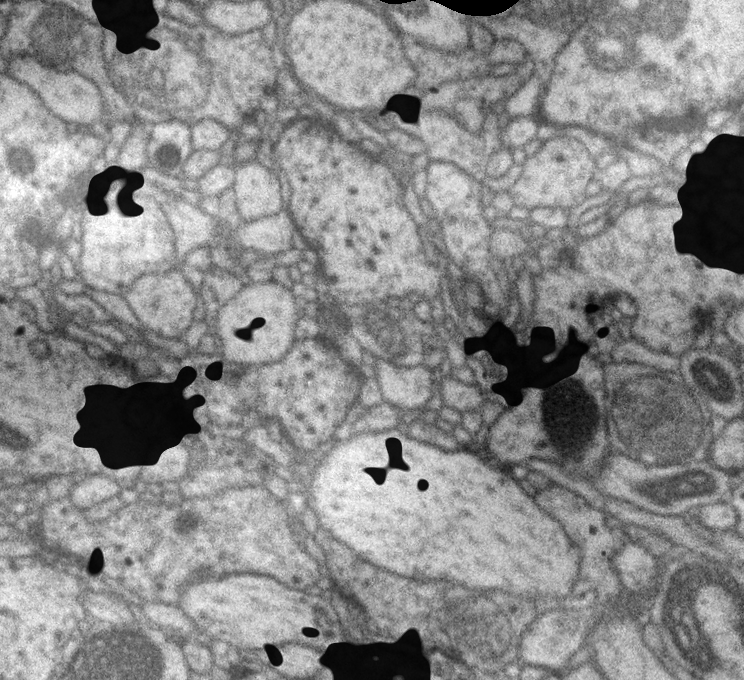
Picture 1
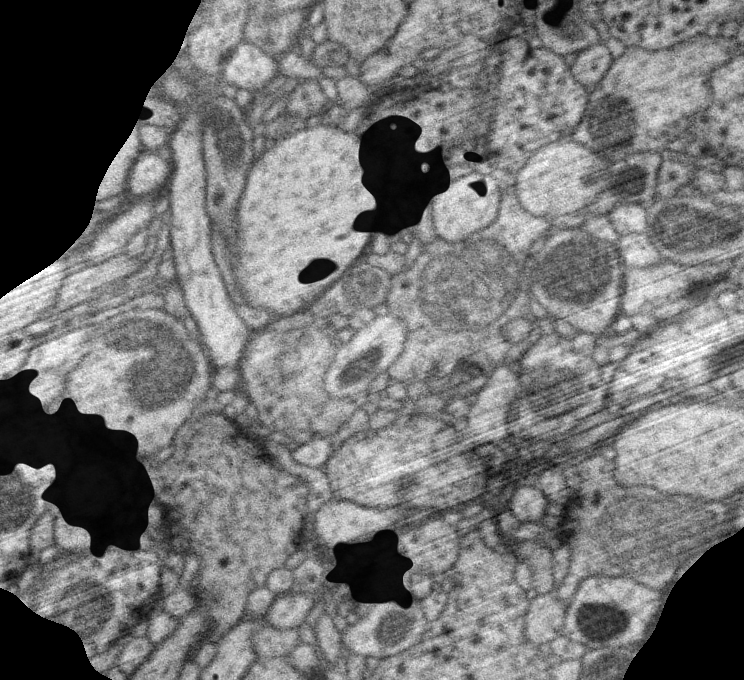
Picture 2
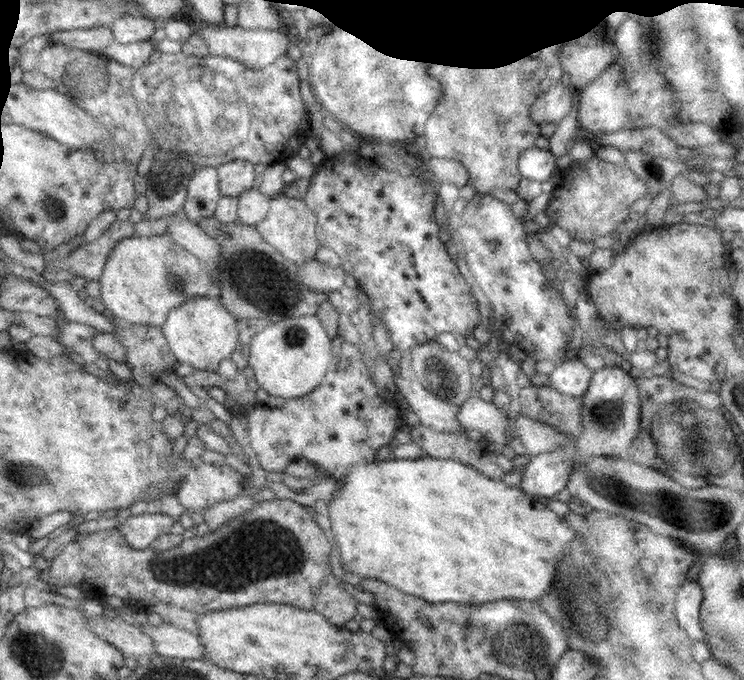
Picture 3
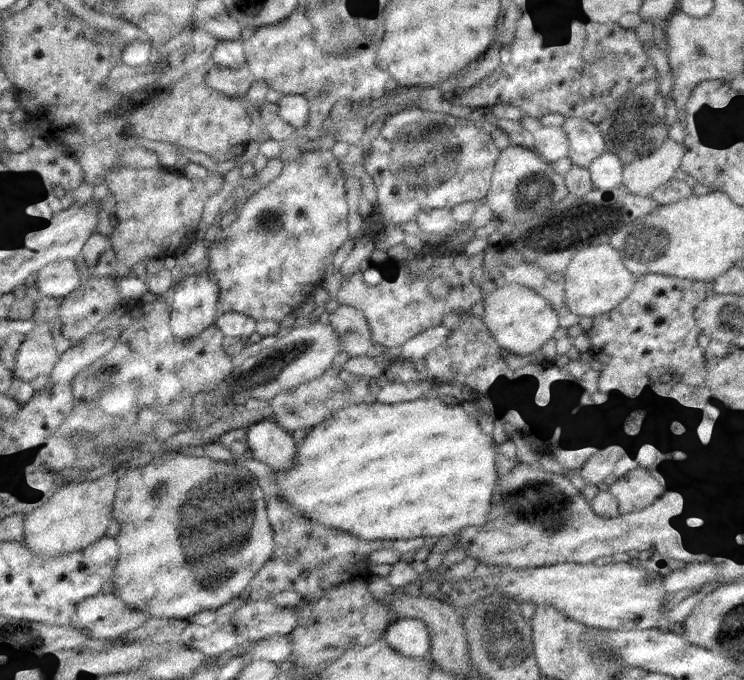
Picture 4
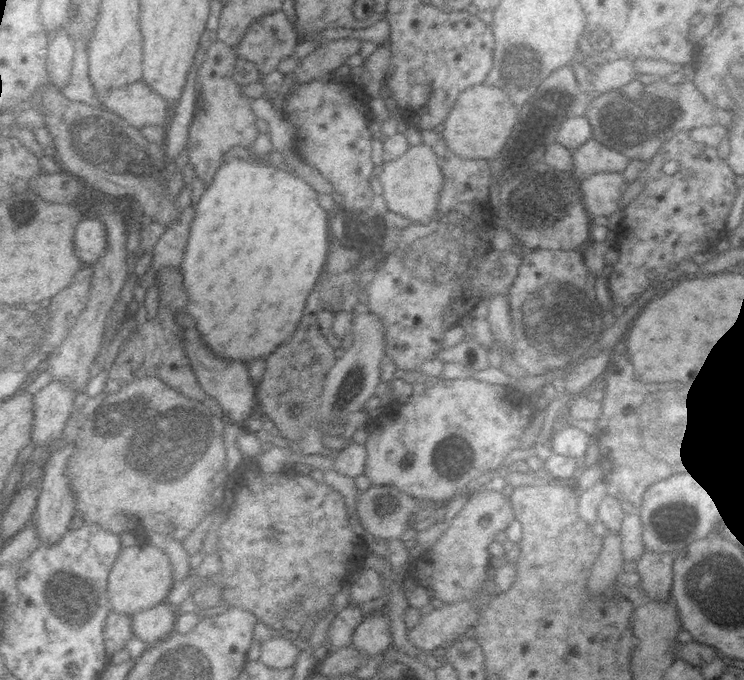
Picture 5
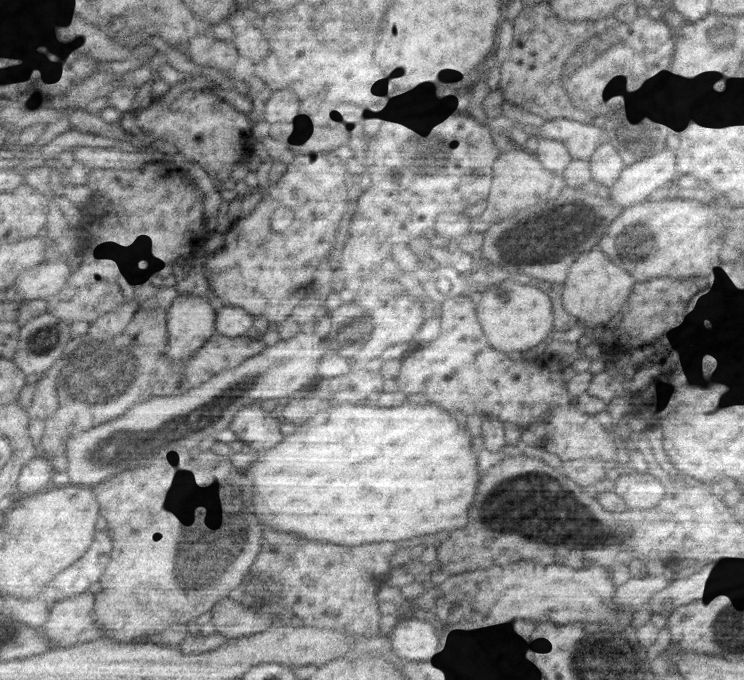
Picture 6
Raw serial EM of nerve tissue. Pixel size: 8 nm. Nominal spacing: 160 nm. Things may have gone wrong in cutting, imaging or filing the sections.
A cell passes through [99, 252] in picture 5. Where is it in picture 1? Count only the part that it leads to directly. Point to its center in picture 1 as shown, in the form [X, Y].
[298, 662]

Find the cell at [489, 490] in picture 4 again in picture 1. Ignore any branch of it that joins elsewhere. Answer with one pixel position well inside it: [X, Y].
[425, 513]

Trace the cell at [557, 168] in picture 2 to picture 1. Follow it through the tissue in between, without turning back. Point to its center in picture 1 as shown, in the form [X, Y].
[165, 303]

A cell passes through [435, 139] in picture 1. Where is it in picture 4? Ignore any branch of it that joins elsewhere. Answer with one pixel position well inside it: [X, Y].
[309, 55]

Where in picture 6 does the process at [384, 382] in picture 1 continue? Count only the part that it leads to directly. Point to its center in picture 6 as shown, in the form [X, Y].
[396, 318]

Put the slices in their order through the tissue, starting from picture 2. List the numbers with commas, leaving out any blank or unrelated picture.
2, 5, 4, 6, 3, 1

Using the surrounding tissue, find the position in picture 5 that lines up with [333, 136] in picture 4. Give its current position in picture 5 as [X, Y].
[559, 409]

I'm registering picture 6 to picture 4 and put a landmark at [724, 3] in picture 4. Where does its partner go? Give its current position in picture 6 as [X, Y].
[724, 3]

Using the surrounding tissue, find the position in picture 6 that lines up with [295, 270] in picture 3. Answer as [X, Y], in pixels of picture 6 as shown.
[507, 226]

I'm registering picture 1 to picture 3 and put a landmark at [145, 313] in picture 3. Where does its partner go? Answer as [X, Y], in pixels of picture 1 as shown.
[109, 271]

